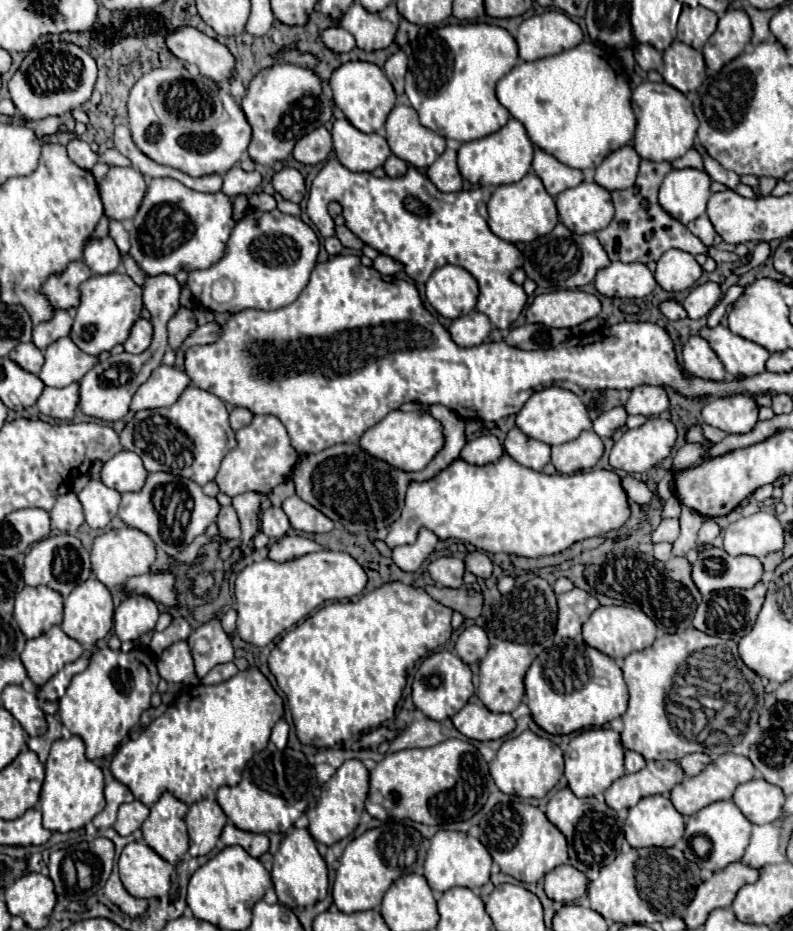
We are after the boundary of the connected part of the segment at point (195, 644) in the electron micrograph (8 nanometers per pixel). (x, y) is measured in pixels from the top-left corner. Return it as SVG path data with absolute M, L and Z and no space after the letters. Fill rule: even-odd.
M212 620L194 630L192 636L188 638L188 644L192 648L196 674L200 679L204 678L214 666L232 662L234 658L232 642L228 634L220 628L218 620Z

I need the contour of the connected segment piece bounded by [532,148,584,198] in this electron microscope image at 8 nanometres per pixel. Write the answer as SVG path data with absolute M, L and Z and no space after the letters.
M540 148L534 150L532 170L544 182L544 188L552 198L568 188L582 184L582 180L584 180L584 174L580 170L564 166L562 162L558 162L554 156L546 154Z

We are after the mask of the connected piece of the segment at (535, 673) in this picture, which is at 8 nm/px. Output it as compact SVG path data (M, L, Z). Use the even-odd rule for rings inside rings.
M564 638L560 644L544 650L528 668L524 686L526 686L526 704L532 712L532 718L548 734L572 734L590 726L604 726L614 718L622 718L628 706L628 690L620 666L610 656L598 652L596 648L590 648L580 638L578 640ZM596 678L604 678L608 684L602 686L596 682Z

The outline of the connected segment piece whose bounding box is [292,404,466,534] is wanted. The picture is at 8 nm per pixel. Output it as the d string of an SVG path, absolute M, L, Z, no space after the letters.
M430 404L428 408L430 408L428 412L438 422L442 422L446 444L424 470L404 472L390 466L384 460L370 456L366 450L360 448L360 444L336 444L332 448L326 448L324 452L300 456L292 474L292 480L296 484L296 494L304 502L318 508L332 522L342 524L342 528L346 528L350 534L360 534L360 532L370 534L388 530L390 524L400 518L408 484L434 478L438 472L448 468L448 464L460 458L460 450L466 444L464 420L460 420L460 416L456 416L452 410L440 404Z

